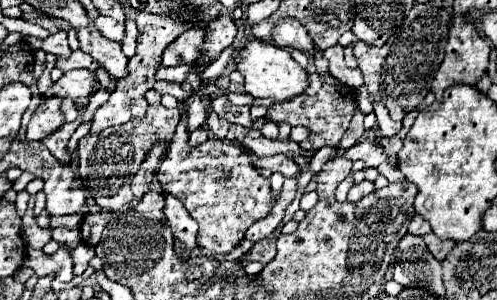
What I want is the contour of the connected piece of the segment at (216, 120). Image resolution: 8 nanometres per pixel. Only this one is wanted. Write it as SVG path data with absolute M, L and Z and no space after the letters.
M211 112L209 120L207 120L207 128L215 138L225 138L227 130L229 130L230 123L227 120L221 120L215 112Z

